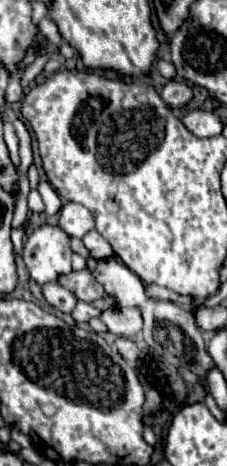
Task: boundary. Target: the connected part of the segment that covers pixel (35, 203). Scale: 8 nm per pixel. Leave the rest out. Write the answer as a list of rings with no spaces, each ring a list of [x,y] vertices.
[[[33,189],[30,190],[30,193],[28,195],[28,207],[29,210],[33,212],[37,213],[44,212],[45,205],[38,190],[33,190]]]

